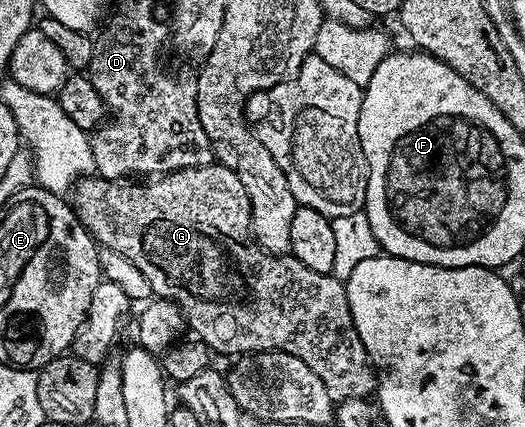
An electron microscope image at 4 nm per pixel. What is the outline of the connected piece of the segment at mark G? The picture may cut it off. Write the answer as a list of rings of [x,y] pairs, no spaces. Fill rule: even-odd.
[[[212,164],[201,168],[172,170],[170,174],[164,174],[148,182],[151,182],[148,186],[131,186],[135,184],[124,184],[119,180],[98,176],[81,178],[73,187],[73,195],[75,194],[73,209],[79,215],[80,222],[87,227],[87,231],[91,233],[92,238],[100,247],[120,253],[141,270],[141,275],[145,276],[149,284],[152,285],[152,292],[156,299],[171,301],[179,306],[186,325],[190,332],[192,330],[195,333],[192,335],[198,341],[206,344],[216,355],[242,356],[244,354],[259,354],[262,350],[289,352],[293,356],[305,360],[305,364],[309,364],[309,368],[313,368],[313,372],[317,372],[317,376],[321,376],[321,384],[325,384],[329,396],[336,403],[346,398],[367,398],[376,393],[377,370],[365,352],[365,344],[361,344],[355,331],[353,316],[349,312],[346,285],[332,273],[322,274],[313,272],[313,268],[305,268],[305,264],[301,264],[301,260],[297,260],[295,255],[290,252],[269,254],[260,248],[251,233],[251,197],[249,192],[245,192],[245,184],[241,184],[237,172],[218,164]]]

